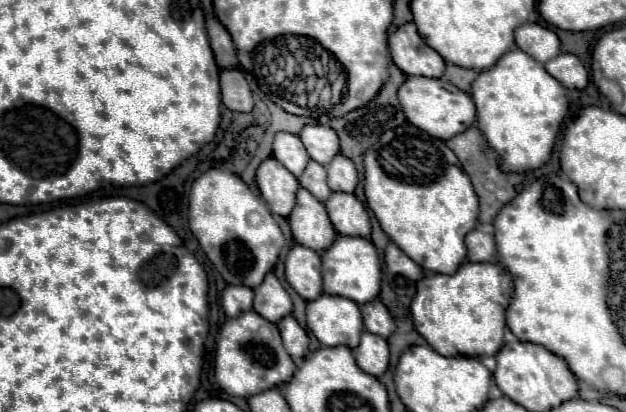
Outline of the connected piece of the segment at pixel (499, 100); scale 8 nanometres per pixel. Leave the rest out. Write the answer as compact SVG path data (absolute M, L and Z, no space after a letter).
M515 48L499 58L493 68L483 70L477 76L471 96L475 102L479 128L487 136L489 146L499 154L503 170L525 172L549 162L569 104L563 84L557 82L541 62Z

